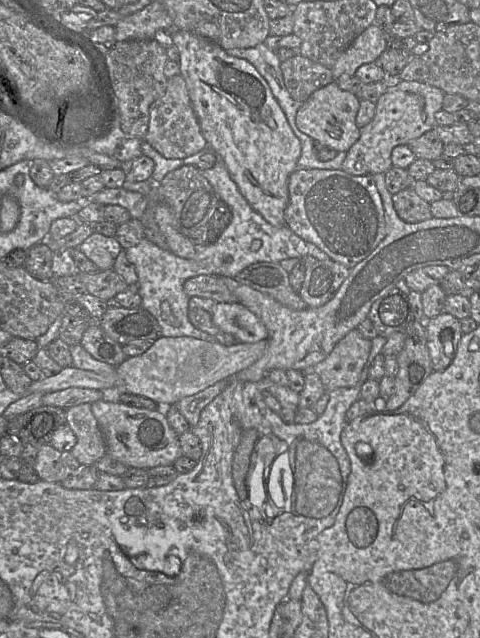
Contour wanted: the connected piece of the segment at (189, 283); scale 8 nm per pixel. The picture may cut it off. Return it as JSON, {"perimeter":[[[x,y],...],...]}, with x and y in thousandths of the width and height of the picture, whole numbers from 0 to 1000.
{"perimeter":[[[415,431],[385,440],[383,458],[396,466],[425,466],[450,475],[494,473],[490,464],[452,431]]]}

